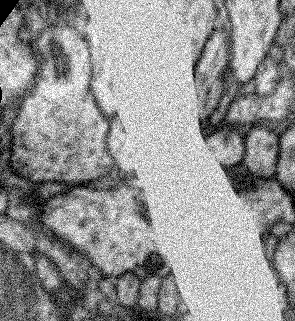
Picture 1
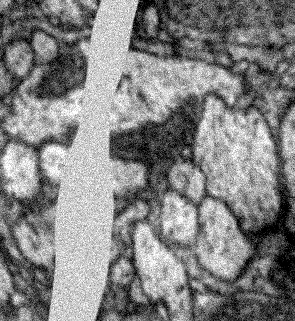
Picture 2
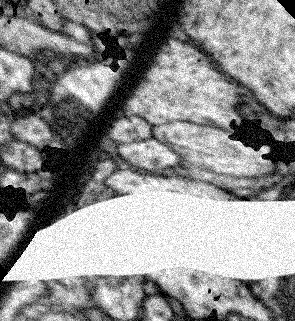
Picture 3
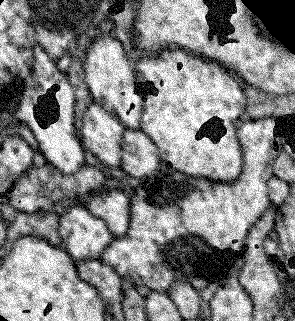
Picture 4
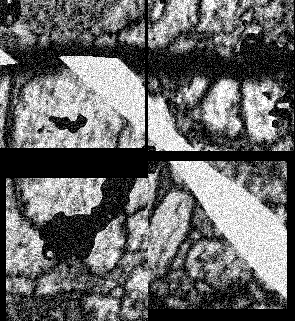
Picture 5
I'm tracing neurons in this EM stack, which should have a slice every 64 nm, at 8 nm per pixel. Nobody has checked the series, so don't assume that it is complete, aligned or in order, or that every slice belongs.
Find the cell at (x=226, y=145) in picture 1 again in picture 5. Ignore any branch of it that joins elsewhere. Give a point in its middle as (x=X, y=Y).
(x=219, y=109)

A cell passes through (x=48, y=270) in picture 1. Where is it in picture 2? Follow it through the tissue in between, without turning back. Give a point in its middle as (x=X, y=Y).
(x=150, y=20)

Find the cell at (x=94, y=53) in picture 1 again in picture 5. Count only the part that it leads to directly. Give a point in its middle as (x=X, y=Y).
(x=100, y=245)

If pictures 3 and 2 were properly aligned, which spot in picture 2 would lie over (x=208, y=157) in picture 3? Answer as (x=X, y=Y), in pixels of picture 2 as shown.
(x=205, y=243)

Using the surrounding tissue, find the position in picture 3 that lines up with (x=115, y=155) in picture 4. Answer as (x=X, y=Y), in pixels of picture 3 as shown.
(x=126, y=145)

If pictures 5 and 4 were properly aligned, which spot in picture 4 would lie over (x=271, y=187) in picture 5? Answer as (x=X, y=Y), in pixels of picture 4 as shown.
(x=31, y=204)

